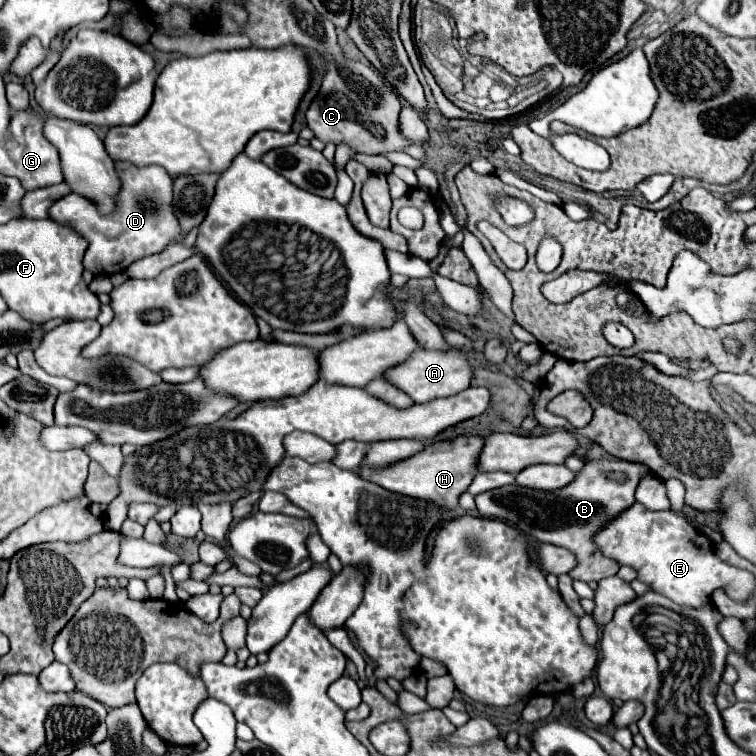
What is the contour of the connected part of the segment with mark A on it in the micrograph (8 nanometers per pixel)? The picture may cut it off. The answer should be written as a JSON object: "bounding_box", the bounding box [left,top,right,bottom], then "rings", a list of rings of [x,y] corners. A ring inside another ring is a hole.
{"bounding_box":[384,348,474,402],"rings":[[[418,348],[416,356],[408,360],[408,364],[400,364],[400,368],[392,368],[392,372],[384,374],[392,384],[396,384],[402,392],[406,392],[414,402],[430,402],[436,398],[446,398],[466,390],[474,378],[474,368],[468,362],[464,350],[426,350]]]}

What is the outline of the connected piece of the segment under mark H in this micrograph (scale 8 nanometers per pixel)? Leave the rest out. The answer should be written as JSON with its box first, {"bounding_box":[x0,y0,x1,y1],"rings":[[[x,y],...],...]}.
{"bounding_box":[360,436,484,510],"rings":[[[458,436],[454,440],[432,442],[424,448],[424,452],[420,452],[420,456],[412,456],[412,460],[402,460],[400,464],[392,464],[392,468],[384,468],[380,472],[372,472],[372,468],[362,468],[360,476],[394,494],[426,500],[444,510],[454,510],[458,506],[458,496],[468,490],[476,476],[482,446],[484,436]]]}

